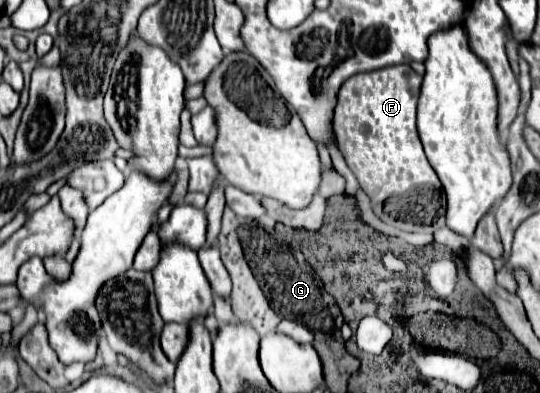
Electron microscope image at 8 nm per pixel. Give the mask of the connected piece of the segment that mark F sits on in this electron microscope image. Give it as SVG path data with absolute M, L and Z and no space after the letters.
M397 64L355 74L343 82L337 94L333 116L337 144L377 216L383 216L383 202L391 196L411 192L425 184L441 188L415 128L421 80L423 78L411 70L409 64Z

